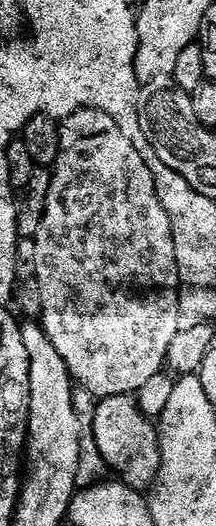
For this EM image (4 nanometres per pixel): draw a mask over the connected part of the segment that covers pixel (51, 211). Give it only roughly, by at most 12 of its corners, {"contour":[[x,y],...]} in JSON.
{"contour":[[101,110],[59,123],[31,239],[77,387],[132,396],[179,332],[172,222]]}

